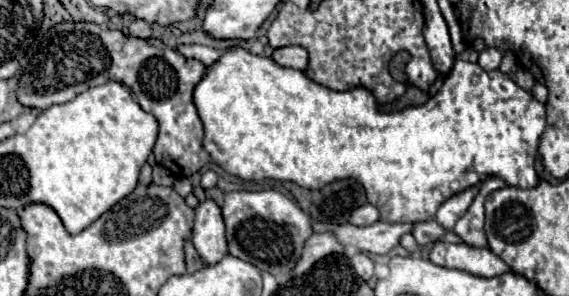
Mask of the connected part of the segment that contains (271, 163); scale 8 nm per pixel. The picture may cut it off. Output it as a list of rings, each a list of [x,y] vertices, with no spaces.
[[[230,47],[226,51],[222,51],[222,55],[218,57],[216,63],[212,63],[210,67],[206,67],[204,77],[200,79],[200,83],[194,87],[194,105],[198,109],[198,115],[202,119],[204,125],[204,139],[202,145],[206,149],[206,153],[212,157],[212,161],[216,165],[220,165],[226,173],[236,175],[240,179],[248,179],[248,181],[260,181],[260,179],[276,179],[276,181],[294,181],[304,189],[320,189],[336,179],[346,179],[346,177],[354,177],[358,179],[368,195],[368,203],[372,203],[378,211],[380,211],[380,219],[386,223],[418,223],[418,221],[428,221],[434,219],[436,209],[450,199],[452,195],[474,187],[490,177],[500,177],[506,181],[506,185],[514,185],[520,189],[534,189],[538,185],[538,173],[534,167],[534,149],[538,145],[540,133],[544,133],[544,117],[546,117],[546,109],[542,103],[538,103],[530,91],[524,91],[522,87],[518,87],[506,73],[494,69],[490,73],[486,73],[480,65],[472,65],[472,63],[464,63],[464,61],[456,61],[450,75],[446,77],[446,81],[442,83],[442,87],[438,89],[438,93],[428,99],[424,105],[420,107],[408,107],[404,111],[398,113],[380,113],[374,95],[364,89],[364,87],[356,87],[350,91],[332,91],[324,85],[318,85],[314,81],[310,81],[302,71],[298,69],[288,69],[288,67],[280,67],[278,63],[274,63],[270,57],[262,57],[262,55],[252,55],[250,51],[242,49],[242,47]]]

